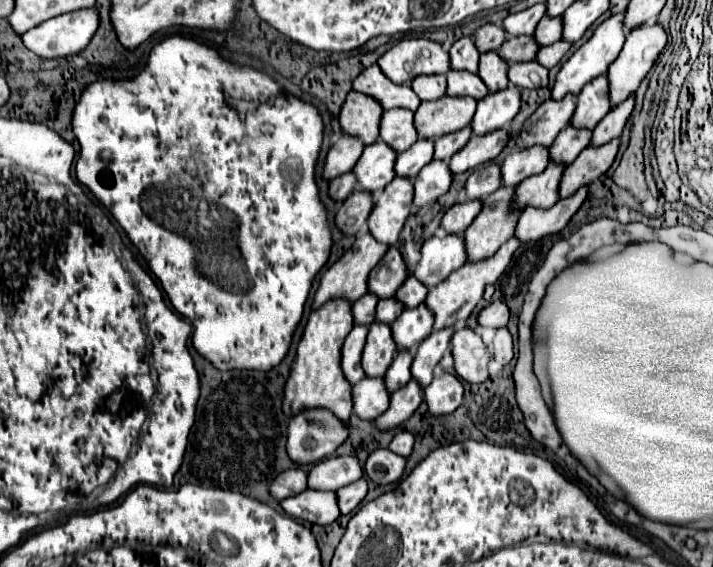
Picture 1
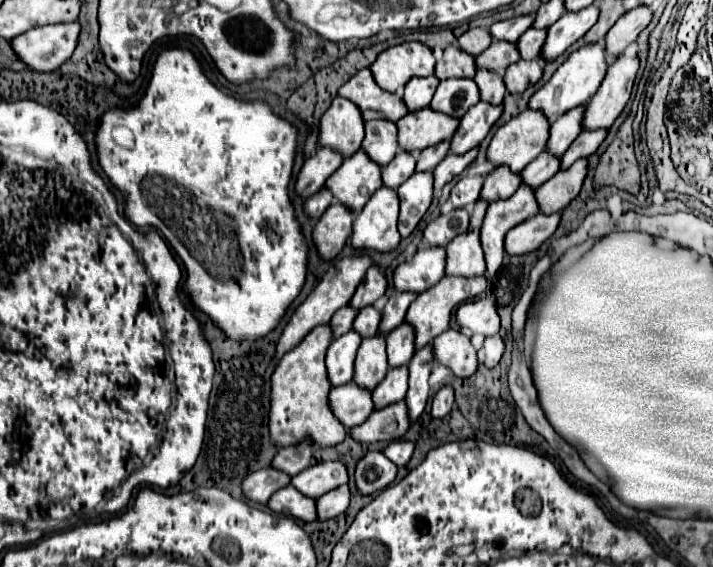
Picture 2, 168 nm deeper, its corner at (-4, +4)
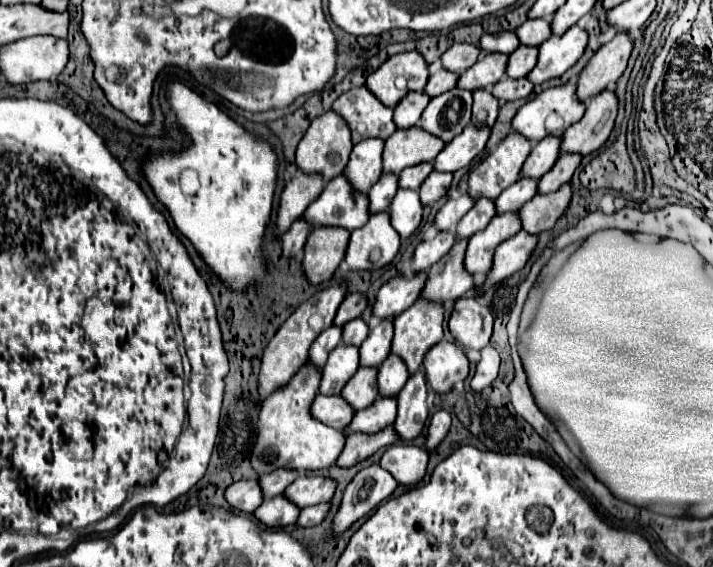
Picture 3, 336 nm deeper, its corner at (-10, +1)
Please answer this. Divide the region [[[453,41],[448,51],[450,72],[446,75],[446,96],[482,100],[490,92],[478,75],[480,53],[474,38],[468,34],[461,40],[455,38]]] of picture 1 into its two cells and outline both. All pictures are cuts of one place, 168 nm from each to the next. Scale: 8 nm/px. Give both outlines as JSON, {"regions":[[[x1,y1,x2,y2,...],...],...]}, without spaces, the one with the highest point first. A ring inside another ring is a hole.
{"regions":[[[468,34,461,40,453,40,453,46,448,51,450,71,467,71,478,73,480,53,474,44,474,38]],[[450,71,446,75,446,79,446,96,449,97,470,97,479,101,490,93,478,73]]]}

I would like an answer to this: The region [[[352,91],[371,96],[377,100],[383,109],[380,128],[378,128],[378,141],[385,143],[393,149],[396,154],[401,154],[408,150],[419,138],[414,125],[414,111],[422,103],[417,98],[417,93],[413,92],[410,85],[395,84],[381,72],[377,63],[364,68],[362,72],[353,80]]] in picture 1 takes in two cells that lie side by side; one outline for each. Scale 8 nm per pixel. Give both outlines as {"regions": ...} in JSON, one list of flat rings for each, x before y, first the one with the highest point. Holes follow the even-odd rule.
{"regions":[[[377,63,364,68,353,80,352,91,377,100,383,112,395,108,415,111,422,103,410,85,395,84,381,72]],[[395,108,383,112,378,128,378,141,387,144,399,155,413,146,418,138,414,125,414,111]]]}

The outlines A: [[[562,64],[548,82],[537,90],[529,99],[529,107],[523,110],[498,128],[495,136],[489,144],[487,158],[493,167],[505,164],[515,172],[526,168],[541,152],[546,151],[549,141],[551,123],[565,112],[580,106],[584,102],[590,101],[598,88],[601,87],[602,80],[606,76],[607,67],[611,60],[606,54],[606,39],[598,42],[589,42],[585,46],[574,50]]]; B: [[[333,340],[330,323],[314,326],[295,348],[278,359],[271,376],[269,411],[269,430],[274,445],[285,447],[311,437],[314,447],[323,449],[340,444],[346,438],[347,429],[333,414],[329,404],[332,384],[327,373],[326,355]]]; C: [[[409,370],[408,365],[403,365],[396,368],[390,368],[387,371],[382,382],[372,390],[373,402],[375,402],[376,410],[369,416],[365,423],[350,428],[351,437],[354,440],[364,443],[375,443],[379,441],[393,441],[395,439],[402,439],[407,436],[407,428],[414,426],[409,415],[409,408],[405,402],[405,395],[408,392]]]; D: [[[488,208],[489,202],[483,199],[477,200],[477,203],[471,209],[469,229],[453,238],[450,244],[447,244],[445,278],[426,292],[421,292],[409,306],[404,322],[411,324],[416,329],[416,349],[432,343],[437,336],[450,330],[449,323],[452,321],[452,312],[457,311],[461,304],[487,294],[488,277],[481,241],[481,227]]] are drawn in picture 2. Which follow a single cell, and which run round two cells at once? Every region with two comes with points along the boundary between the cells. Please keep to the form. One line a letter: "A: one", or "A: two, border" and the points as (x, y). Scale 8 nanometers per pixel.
A: two, border (528, 109), (540, 109), (552, 122)
B: one
C: two, border (403, 399), (389, 404), (376, 409)
D: two, border (485, 273), (472, 276), (446, 275)

